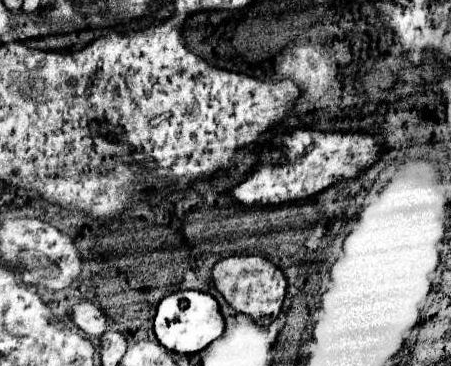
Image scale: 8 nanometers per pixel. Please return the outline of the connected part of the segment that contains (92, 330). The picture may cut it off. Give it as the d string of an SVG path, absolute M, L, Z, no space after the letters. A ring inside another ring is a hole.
M92 302L76 304L72 320L82 332L86 332L90 336L100 338L106 332L106 316Z

